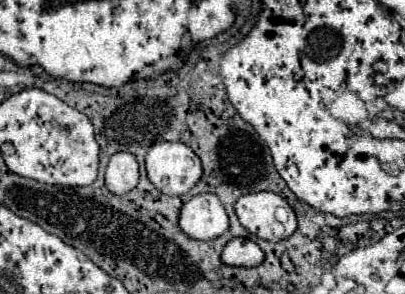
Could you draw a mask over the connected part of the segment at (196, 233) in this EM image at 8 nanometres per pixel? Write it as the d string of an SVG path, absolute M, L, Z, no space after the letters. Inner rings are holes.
M213 193L191 197L179 213L179 229L193 239L211 241L229 229L227 213Z

